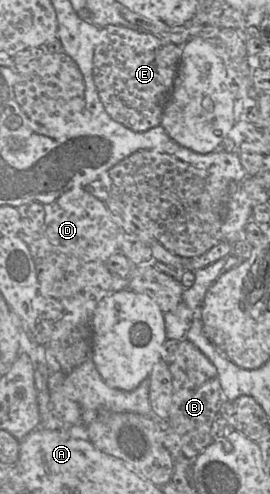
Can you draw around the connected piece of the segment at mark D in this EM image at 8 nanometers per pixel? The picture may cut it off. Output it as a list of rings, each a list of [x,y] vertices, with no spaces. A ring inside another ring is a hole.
[[[72,188],[61,194],[54,202],[43,204],[43,206],[45,211],[43,235],[34,239],[28,247],[35,263],[38,293],[45,297],[56,298],[63,305],[63,316],[54,321],[47,347],[54,354],[61,371],[68,374],[91,356],[91,317],[96,306],[102,299],[115,292],[129,290],[128,278],[111,274],[107,268],[107,259],[113,254],[122,253],[129,258],[134,266],[148,264],[153,260],[153,257],[149,244],[142,242],[139,237],[125,232],[113,220],[105,203],[85,188]]]

